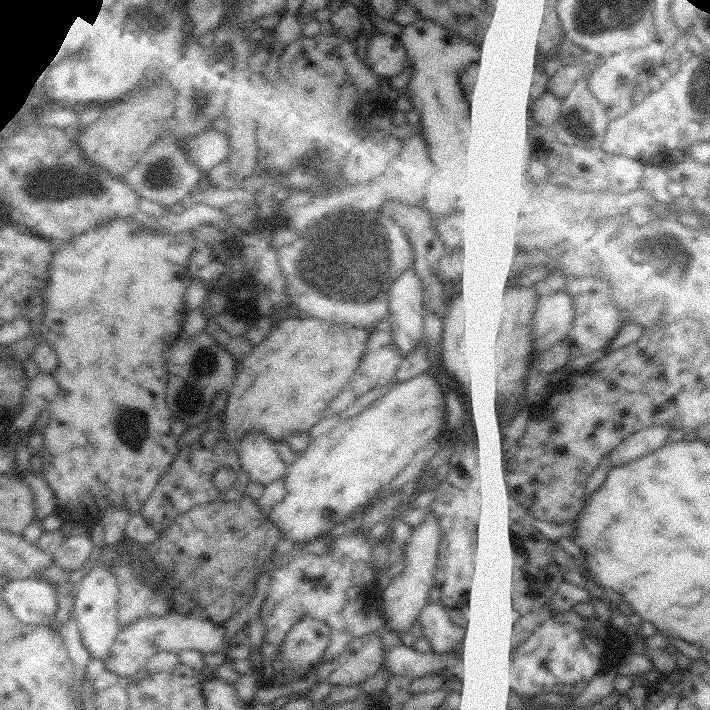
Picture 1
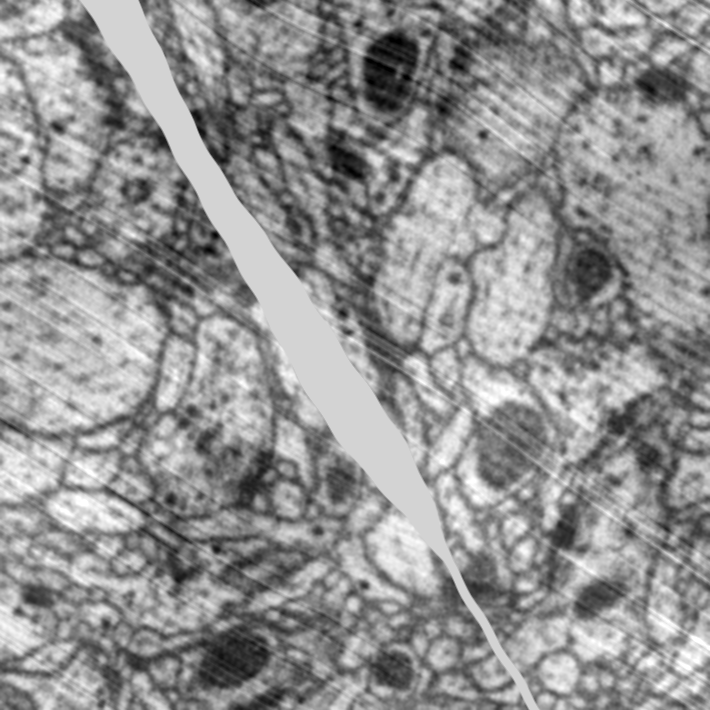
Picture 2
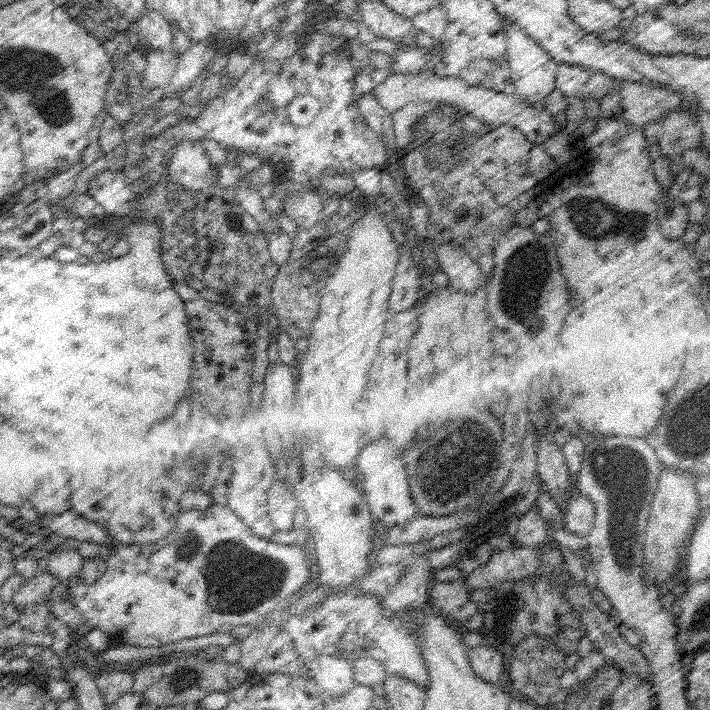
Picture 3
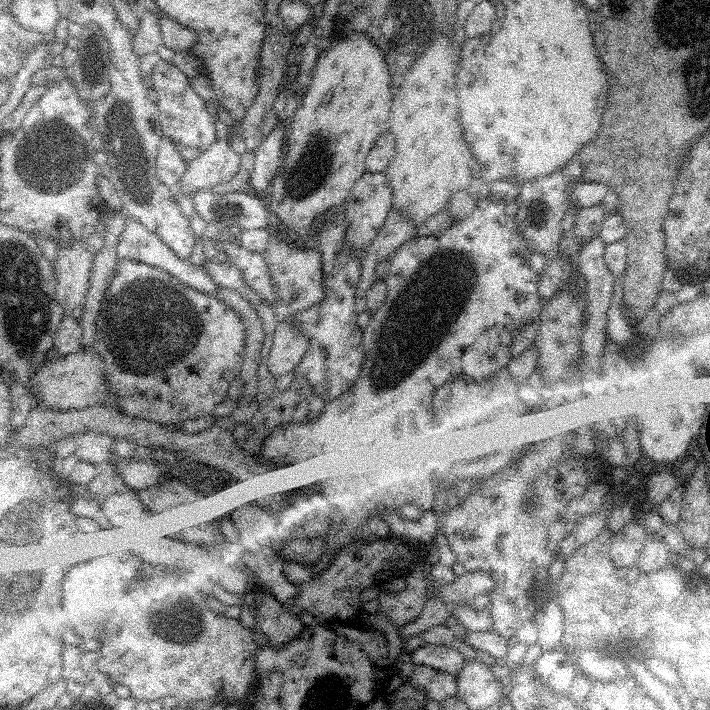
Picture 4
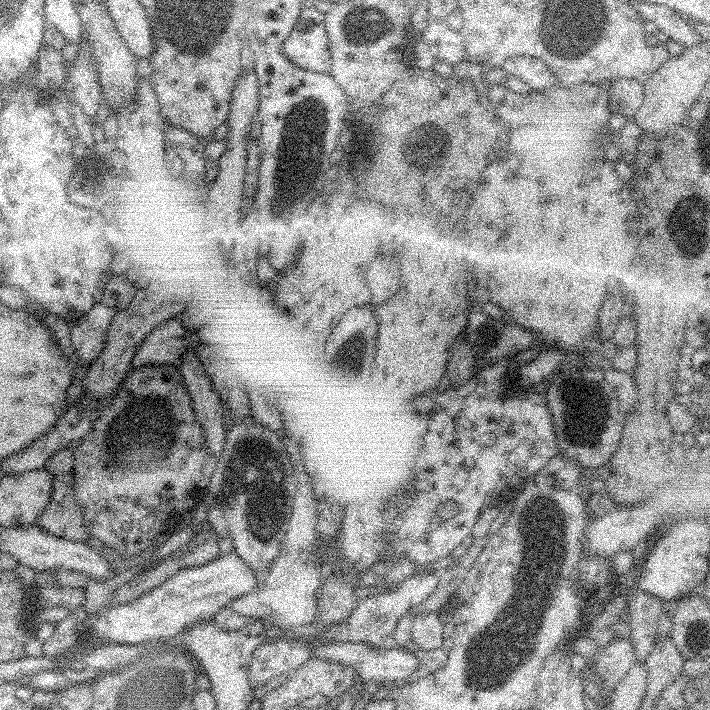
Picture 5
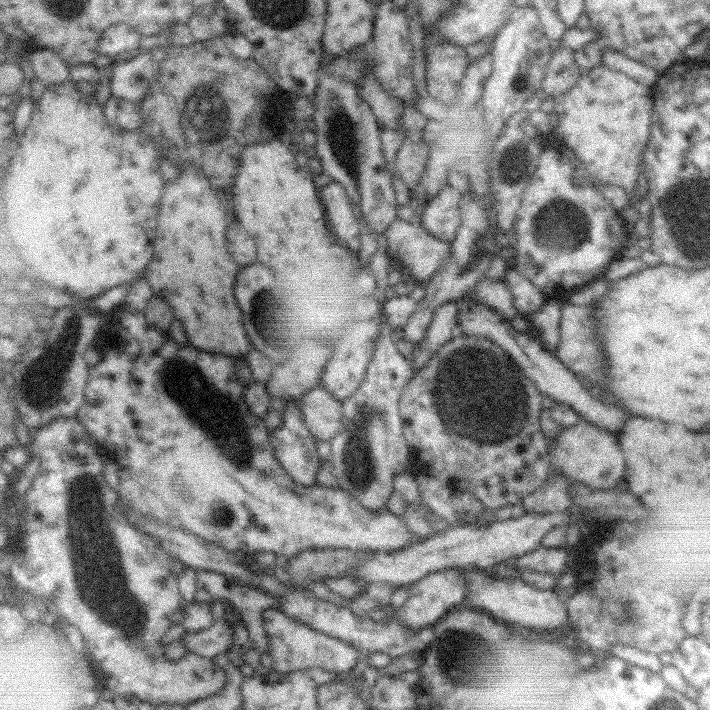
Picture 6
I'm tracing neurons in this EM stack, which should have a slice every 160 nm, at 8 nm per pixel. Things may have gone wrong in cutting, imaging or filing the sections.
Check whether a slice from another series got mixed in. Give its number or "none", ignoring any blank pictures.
none

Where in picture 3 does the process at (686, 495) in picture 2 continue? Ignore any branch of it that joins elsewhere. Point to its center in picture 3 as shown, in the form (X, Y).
(578, 519)

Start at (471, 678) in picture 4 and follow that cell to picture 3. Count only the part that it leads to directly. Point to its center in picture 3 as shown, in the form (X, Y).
(487, 664)

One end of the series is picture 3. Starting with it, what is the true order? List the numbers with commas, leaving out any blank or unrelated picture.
3, 1, 2, 5, 6, 4

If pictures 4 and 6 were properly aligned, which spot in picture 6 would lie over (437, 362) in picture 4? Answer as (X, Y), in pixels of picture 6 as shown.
(189, 448)

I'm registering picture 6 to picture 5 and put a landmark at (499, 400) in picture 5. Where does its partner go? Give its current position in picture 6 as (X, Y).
(128, 375)

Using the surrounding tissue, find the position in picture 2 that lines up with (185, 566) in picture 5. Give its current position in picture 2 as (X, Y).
(268, 526)

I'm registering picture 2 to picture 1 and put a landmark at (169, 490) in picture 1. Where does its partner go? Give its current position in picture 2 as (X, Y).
(564, 165)

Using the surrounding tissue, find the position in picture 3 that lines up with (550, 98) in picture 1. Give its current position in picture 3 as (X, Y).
(388, 683)

